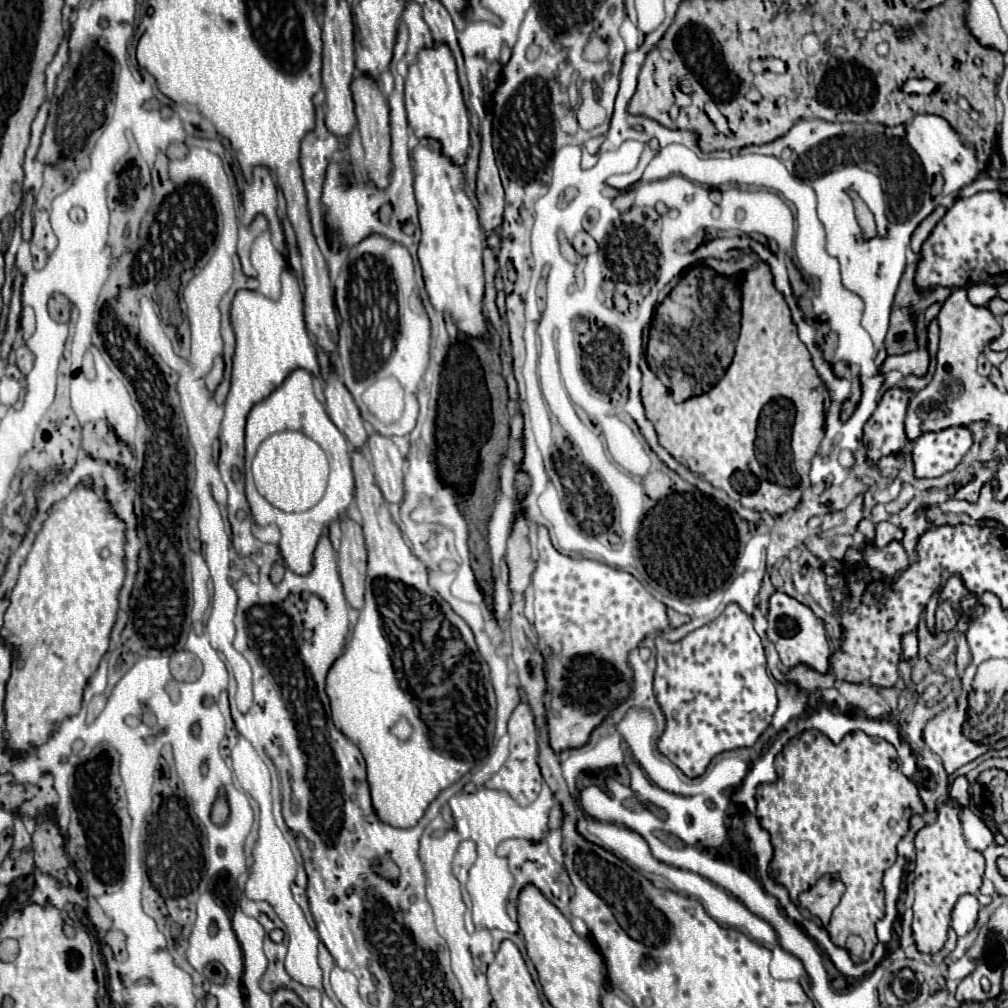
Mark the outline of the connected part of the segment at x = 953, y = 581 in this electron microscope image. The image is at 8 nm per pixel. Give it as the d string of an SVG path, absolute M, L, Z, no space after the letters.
M958 575L951 576L941 589L940 600L948 600L953 605L956 615L959 615L959 601L965 594L965 586Z

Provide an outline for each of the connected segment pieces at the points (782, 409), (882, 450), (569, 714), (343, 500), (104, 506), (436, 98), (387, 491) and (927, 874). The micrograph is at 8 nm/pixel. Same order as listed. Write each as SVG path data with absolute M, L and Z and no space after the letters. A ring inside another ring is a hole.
M757 255L731 261L708 258L703 264L725 277L739 277L743 271L743 283L739 285L743 323L735 357L725 371L725 377L709 393L691 397L687 403L679 405L673 403L667 387L655 379L646 359L642 359L639 364L642 371L640 394L645 415L655 425L659 445L667 449L673 459L685 465L695 477L723 489L735 501L741 499L741 493L735 489L731 477L735 473L757 473L756 461L761 463L765 471L763 477L769 483L805 491L809 487L807 475L811 459L823 439L827 387L819 379L807 349L797 337L789 307L783 301L783 295L773 287L769 267Z
M889 389L877 405L873 417L867 421L863 441L873 463L889 453L905 449L907 437L903 421L907 415L909 397L911 393L903 389Z
M543 525L537 527L537 551L539 551L537 567L535 567L535 573L531 577L531 585L533 585L533 609L535 609L533 629L535 629L537 637L539 637L539 649L541 649L541 653L547 657L547 661L543 665L545 683L547 683L547 691L545 691L545 697L543 697L543 707L545 707L543 715L545 715L545 723L547 723L549 745L559 755L565 749L579 749L579 747L583 747L589 741L591 733L609 717L609 713L629 699L629 695L633 693L633 669L629 665L629 653L633 649L637 649L645 637L659 637L659 635L663 635L663 631L669 629L669 617L667 617L667 607L661 601L657 601L631 573L621 571L621 569L615 569L615 567L609 567L609 565L599 563L599 561L593 561L593 559L573 559L569 555L559 553L553 547L551 539L549 539L547 527L543 527Z
M297 369L293 371L267 399L263 399L261 403L257 403L249 417L247 417L247 425L245 425L245 445L247 445L247 455L245 455L245 471L247 471L247 499L251 505L251 513L257 525L269 525L275 523L281 529L281 541L279 541L279 549L281 555L287 563L287 567L297 573L297 575L307 575L313 569L313 553L315 547L321 539L323 533L327 533L329 525L333 521L341 521L341 517L349 515L349 507L353 501L353 493L355 493L355 481L353 481L353 471L351 471L351 447L345 439L345 435L331 423L329 415L325 413L323 405L317 401L315 393L313 393L313 379L307 371ZM279 431L301 431L305 433L309 439L313 439L327 455L329 465L331 465L331 477L329 477L329 485L327 491L323 495L323 499L311 507L309 511L303 513L285 513L279 511L277 507L271 507L271 503L267 503L255 489L249 467L251 467L251 459L257 451L257 447L261 445L263 439L267 439L273 433Z
M91 479L77 483L65 499L53 503L19 571L1 629L1 641L21 651L25 661L23 667L11 667L11 677L7 681L5 723L9 731L7 747L11 751L25 751L31 745L45 743L65 717L79 713L87 679L107 653L109 635L117 621L119 593L125 579L125 543L125 521L119 519L111 501L97 497Z
M433 45L431 49L419 51L417 63L409 67L409 75L405 79L405 109L407 109L407 121L417 139L439 141L441 153L453 165L463 167L467 163L471 125L467 117L467 107L463 103L461 85L457 81L455 59L449 47Z
M369 435L367 451L371 453L373 475L377 487L383 493L383 499L387 503L399 505L405 497L405 487L403 487L403 457L399 455L395 443L389 437Z
M945 799L937 807L937 819L931 825L925 825L915 837L915 881L912 887L915 893L913 901L913 937L917 941L917 949L921 953L937 953L945 939L947 939L947 929L949 929L949 919L953 905L963 893L977 893L981 887L983 879L983 869L985 869L985 859L979 851L969 849L961 831L961 821L959 821L961 807Z

